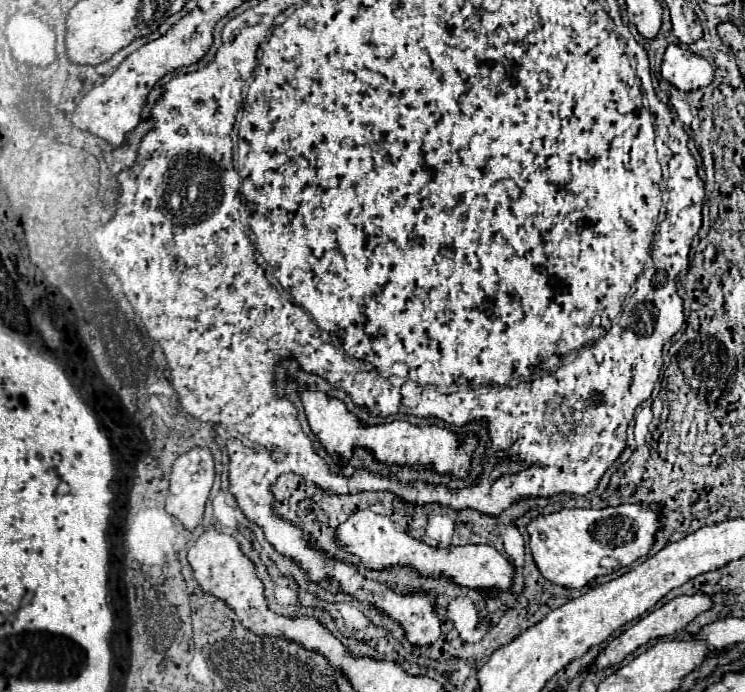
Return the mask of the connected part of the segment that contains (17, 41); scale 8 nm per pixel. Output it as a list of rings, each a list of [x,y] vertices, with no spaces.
[[[14,14],[8,22],[6,38],[16,62],[44,68],[56,60],[56,36],[34,14]]]

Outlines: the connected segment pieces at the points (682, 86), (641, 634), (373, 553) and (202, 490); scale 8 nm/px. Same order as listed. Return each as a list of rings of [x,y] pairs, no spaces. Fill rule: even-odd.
[[[670,44],[664,54],[662,78],[682,92],[708,86],[714,80],[714,66],[684,46]]]
[[[694,594],[694,596],[680,596],[680,598],[674,598],[670,602],[666,602],[664,606],[660,606],[658,610],[646,614],[642,620],[638,620],[636,624],[632,624],[628,630],[624,630],[620,636],[616,636],[612,642],[608,642],[608,646],[596,656],[594,664],[588,666],[590,672],[596,672],[596,670],[604,670],[608,666],[616,666],[620,664],[628,654],[632,654],[636,648],[648,644],[650,640],[656,640],[656,638],[664,638],[664,636],[672,636],[674,632],[680,632],[688,622],[692,622],[700,612],[708,610],[712,604],[710,596],[702,596],[702,594]]]
[[[358,510],[334,530],[334,542],[348,554],[360,558],[368,570],[388,570],[394,566],[414,568],[424,578],[448,578],[458,586],[482,590],[486,594],[508,590],[514,582],[514,566],[496,548],[486,544],[466,546],[428,546],[400,530],[388,516],[374,514],[372,510]]]
[[[194,448],[188,454],[182,454],[172,466],[170,490],[168,490],[168,498],[166,498],[166,512],[176,516],[188,532],[196,530],[202,522],[204,504],[208,500],[212,482],[214,482],[214,460],[212,460],[210,450],[206,450],[206,448]]]

